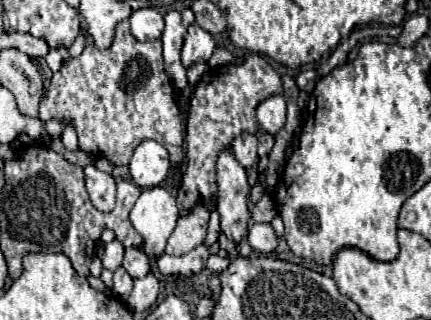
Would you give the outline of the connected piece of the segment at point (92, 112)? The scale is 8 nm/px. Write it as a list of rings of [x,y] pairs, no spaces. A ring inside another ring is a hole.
[[[126,20],[118,22],[114,42],[108,50],[98,50],[94,46],[86,46],[78,58],[66,60],[62,64],[62,68],[58,72],[54,72],[50,86],[46,90],[46,96],[40,102],[38,118],[42,122],[58,120],[62,124],[70,120],[78,134],[78,148],[96,158],[108,158],[116,166],[128,166],[128,162],[134,154],[134,148],[146,138],[160,142],[168,150],[170,162],[178,164],[184,158],[184,124],[180,118],[180,110],[174,102],[172,80],[164,72],[162,40],[138,42],[130,34],[130,26]]]

